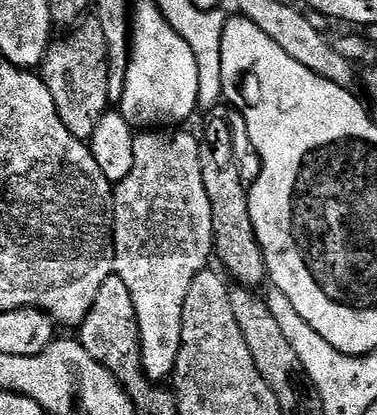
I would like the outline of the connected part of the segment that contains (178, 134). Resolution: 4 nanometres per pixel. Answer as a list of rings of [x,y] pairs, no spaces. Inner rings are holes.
[[[148,129],[135,136],[132,156],[134,165],[130,173],[114,187],[114,271],[126,285],[134,301],[140,330],[141,362],[145,375],[153,381],[171,380],[180,356],[186,297],[194,279],[209,266],[208,258],[213,258],[216,241],[212,206],[204,180],[202,143],[194,136],[187,135],[184,129]]]

